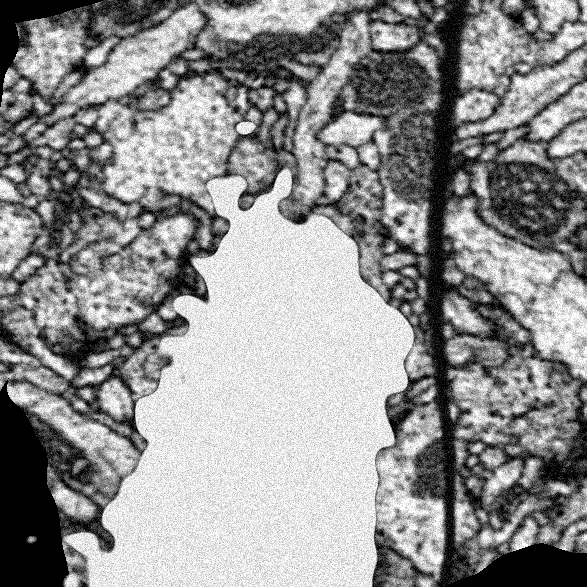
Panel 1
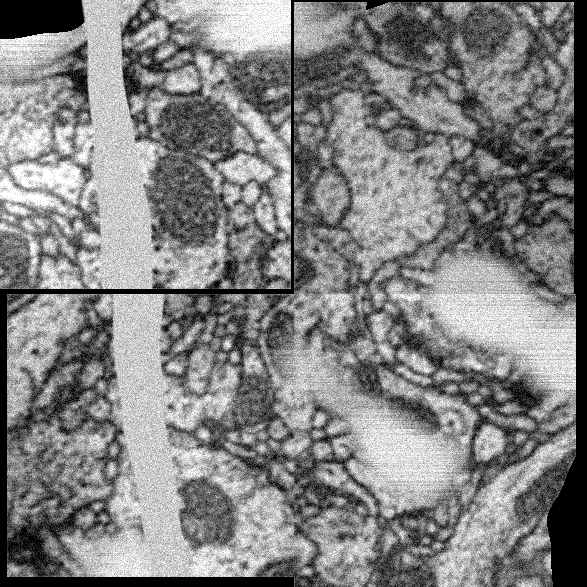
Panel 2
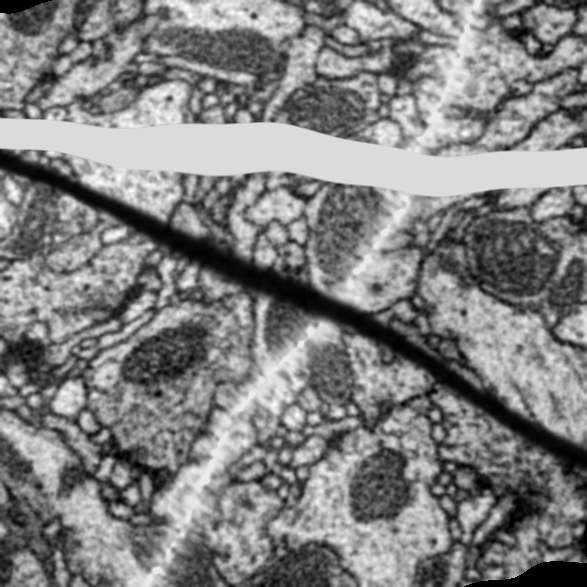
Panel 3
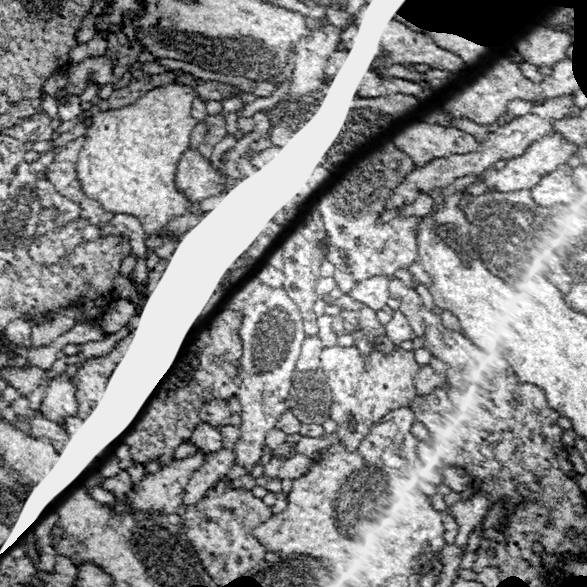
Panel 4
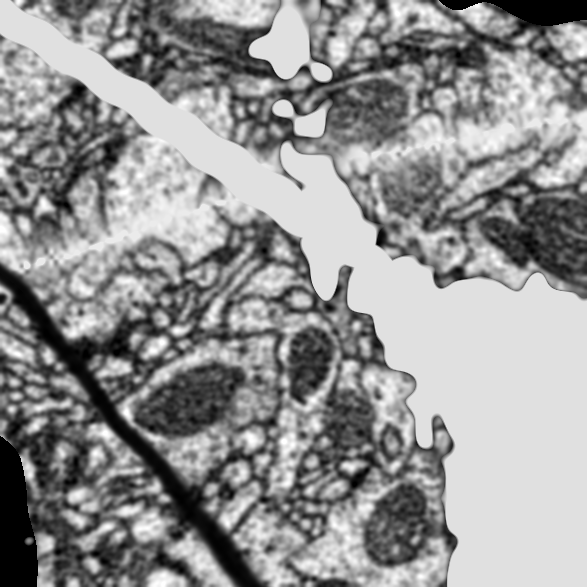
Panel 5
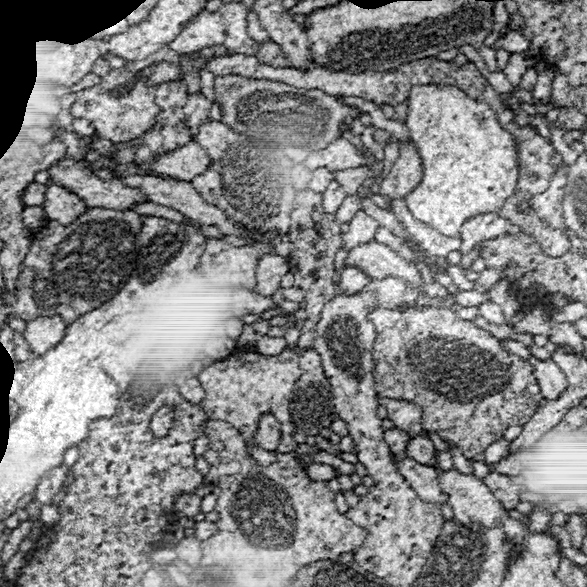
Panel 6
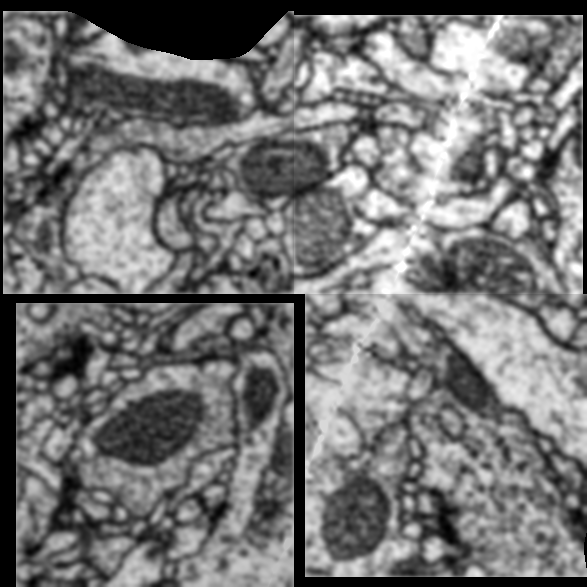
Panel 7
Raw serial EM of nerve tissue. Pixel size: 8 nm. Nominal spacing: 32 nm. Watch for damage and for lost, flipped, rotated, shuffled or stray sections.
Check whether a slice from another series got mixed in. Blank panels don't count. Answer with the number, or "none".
none

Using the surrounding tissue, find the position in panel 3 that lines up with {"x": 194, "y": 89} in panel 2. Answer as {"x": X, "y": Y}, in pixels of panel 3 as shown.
{"x": 323, "y": 76}

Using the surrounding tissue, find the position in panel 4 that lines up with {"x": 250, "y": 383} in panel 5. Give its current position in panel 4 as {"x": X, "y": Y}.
{"x": 216, "y": 358}

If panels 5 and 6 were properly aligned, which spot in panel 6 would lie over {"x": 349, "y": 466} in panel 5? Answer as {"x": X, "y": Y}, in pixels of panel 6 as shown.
{"x": 311, "y": 451}

